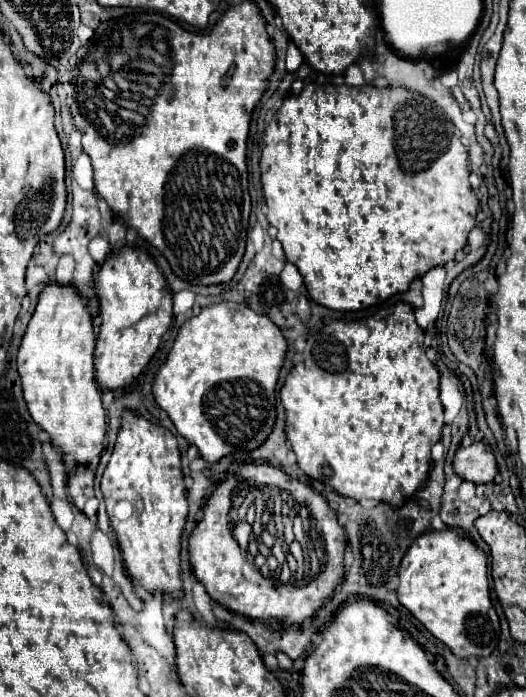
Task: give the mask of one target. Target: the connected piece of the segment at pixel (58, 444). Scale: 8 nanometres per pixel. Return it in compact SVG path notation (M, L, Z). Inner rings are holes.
M49 283L39 295L37 309L23 335L17 371L21 375L27 409L33 421L47 431L59 453L75 459L75 465L91 465L105 449L105 409L93 365L95 333L91 315L73 287Z

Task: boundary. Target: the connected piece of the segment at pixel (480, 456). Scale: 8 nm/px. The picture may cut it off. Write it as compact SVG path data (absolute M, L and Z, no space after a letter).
M485 443L459 447L453 457L453 469L457 471L457 475L461 475L461 479L471 481L475 485L491 483L497 475L495 455Z

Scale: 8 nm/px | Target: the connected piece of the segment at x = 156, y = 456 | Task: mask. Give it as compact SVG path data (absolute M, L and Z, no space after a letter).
M125 409L121 417L121 429L117 435L117 443L113 455L103 471L101 491L107 505L107 515L111 527L117 533L121 555L129 577L137 579L149 593L161 591L171 595L181 595L181 579L179 579L179 541L187 519L187 497L183 485L183 469L181 455L177 449L175 435L163 425L151 423L143 415Z

